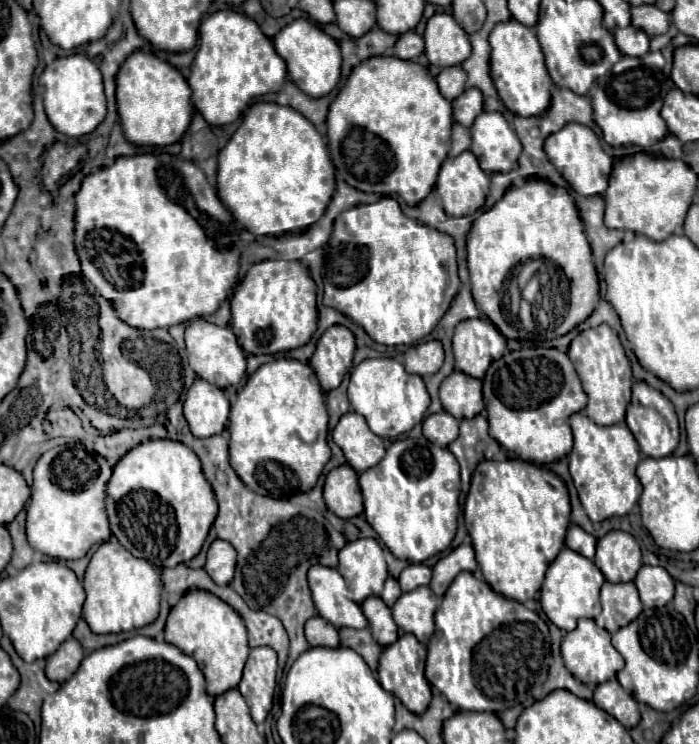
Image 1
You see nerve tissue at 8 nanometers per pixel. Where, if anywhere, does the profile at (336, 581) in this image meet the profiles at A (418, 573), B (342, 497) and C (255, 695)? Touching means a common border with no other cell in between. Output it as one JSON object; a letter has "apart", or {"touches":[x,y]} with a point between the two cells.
{"A":"apart","B":"apart","C":"apart"}

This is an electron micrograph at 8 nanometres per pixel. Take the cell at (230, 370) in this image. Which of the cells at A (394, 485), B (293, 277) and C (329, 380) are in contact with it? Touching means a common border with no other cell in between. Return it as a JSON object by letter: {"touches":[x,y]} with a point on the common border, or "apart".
{"A":"apart","B":{"touches":[237,339]},"C":"apart"}

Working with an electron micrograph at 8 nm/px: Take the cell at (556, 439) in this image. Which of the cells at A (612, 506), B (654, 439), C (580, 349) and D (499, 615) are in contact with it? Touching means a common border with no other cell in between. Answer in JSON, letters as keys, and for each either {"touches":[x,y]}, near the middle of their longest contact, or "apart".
{"A":{"touches":[571,430]},"B":"apart","C":{"touches":[579,379]},"D":"apart"}

